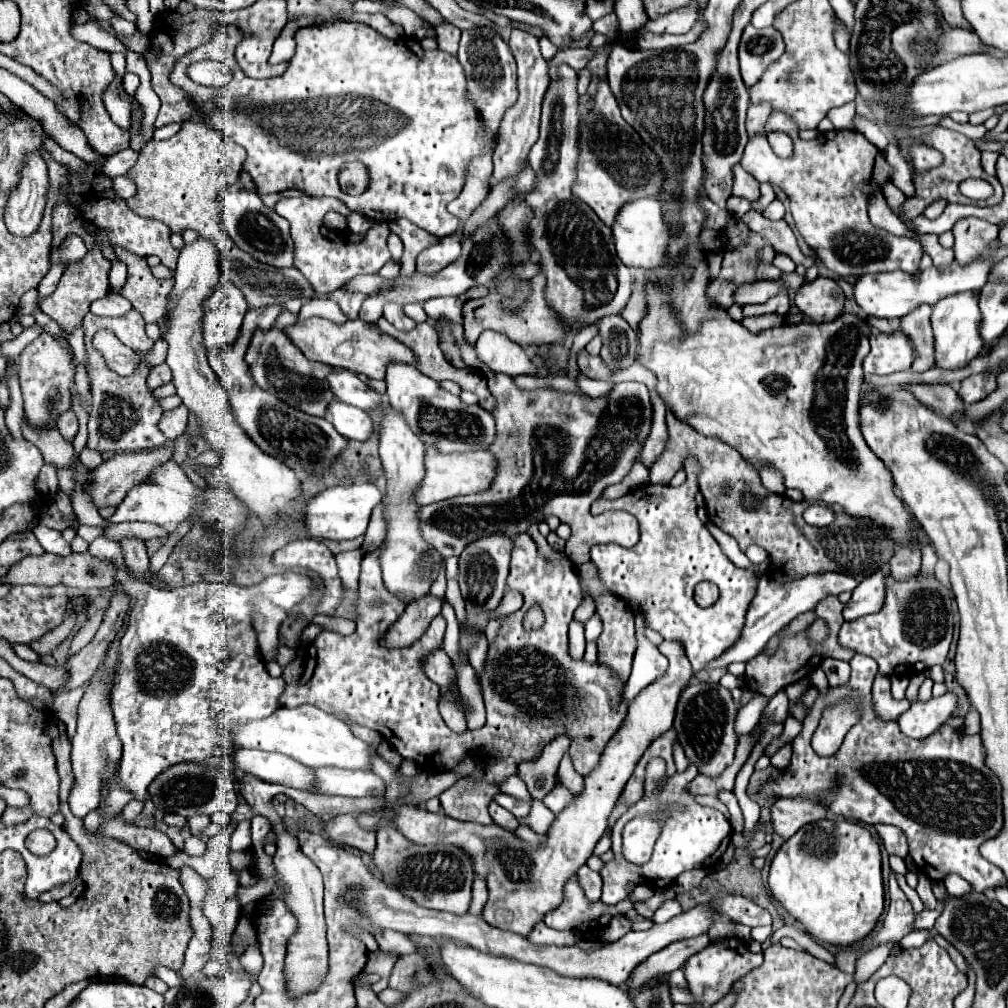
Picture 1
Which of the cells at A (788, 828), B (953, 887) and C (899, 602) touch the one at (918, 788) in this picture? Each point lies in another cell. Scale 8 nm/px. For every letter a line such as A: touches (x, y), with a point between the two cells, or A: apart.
A: touches (807, 800)
B: touches (960, 877)
C: touches (870, 657)

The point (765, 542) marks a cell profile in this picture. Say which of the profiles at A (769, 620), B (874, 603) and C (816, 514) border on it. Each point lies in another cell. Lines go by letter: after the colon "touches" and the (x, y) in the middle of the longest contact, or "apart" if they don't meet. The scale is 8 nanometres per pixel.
A: touches (812, 574)
B: touches (873, 573)
C: touches (813, 525)

